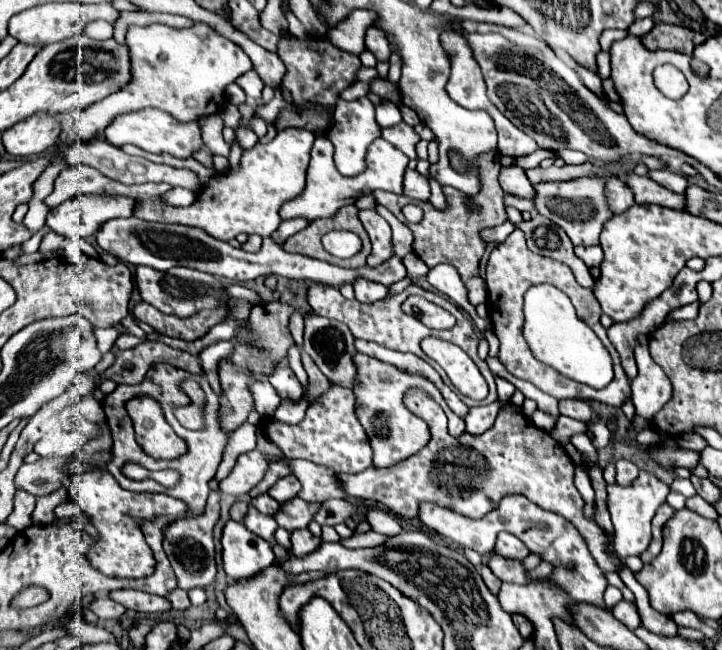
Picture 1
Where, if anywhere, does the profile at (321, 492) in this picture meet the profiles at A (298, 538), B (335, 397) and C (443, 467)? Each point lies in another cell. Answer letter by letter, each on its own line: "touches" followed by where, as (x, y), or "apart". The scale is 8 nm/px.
A: apart
B: touches (312, 462)
C: touches (340, 485)

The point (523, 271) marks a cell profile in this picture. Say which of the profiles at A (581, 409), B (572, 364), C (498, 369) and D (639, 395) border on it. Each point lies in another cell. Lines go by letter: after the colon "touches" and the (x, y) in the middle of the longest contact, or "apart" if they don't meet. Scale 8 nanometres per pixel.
A: touches (569, 398)
B: touches (580, 318)
C: touches (505, 367)
D: touches (630, 390)

